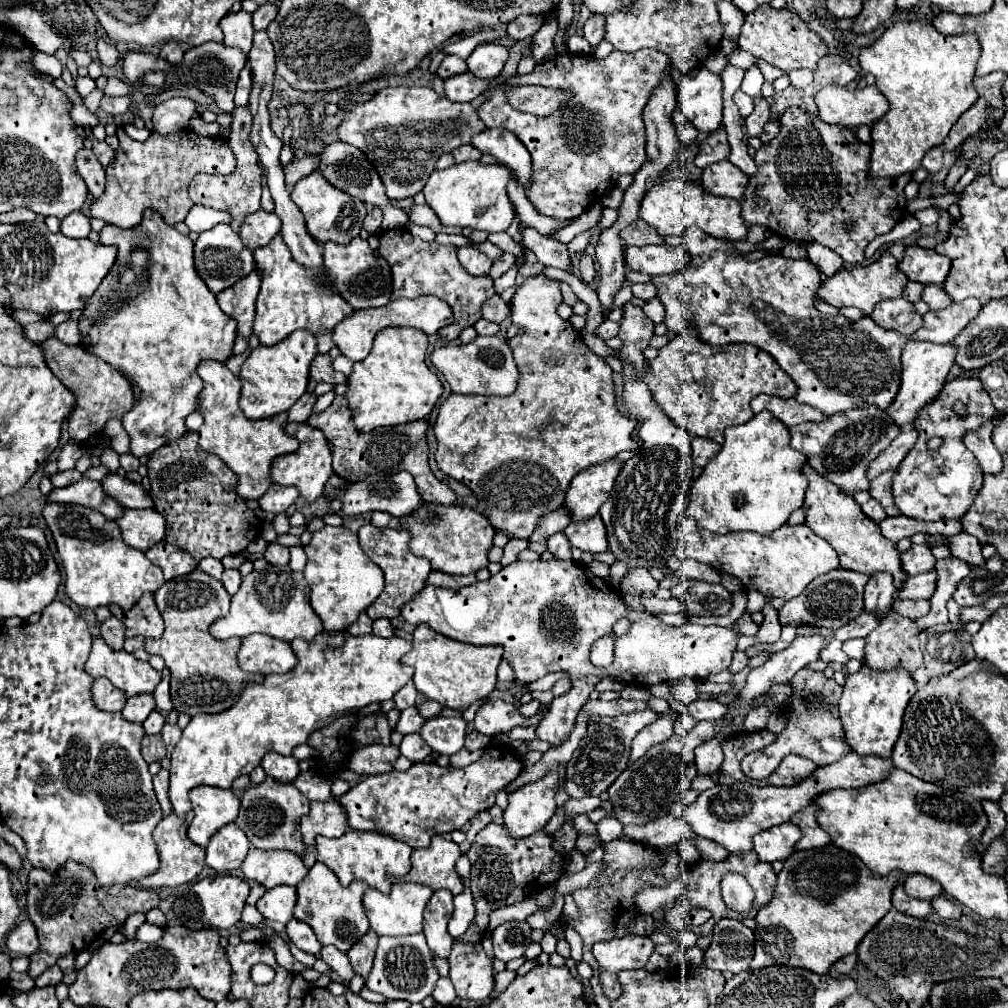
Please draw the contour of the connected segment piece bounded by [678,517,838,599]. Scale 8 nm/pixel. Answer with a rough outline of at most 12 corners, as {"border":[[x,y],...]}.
{"border":[[684,517],[690,559],[782,599],[838,567],[806,525],[714,535]]}

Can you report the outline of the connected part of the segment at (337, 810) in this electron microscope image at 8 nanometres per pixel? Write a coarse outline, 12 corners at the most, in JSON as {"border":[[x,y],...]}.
{"border":[[334,797],[310,803],[300,819],[310,869],[316,863],[316,835],[340,837],[346,815]]}

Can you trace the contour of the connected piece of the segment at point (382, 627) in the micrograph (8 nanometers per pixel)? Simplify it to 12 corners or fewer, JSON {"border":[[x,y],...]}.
{"border":[[388,619],[374,621],[374,635],[394,637]]}

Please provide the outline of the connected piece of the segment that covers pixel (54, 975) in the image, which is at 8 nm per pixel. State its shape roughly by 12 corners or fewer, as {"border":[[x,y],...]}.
{"border":[[58,965],[46,969],[34,983],[36,987],[58,985],[62,971]]}

